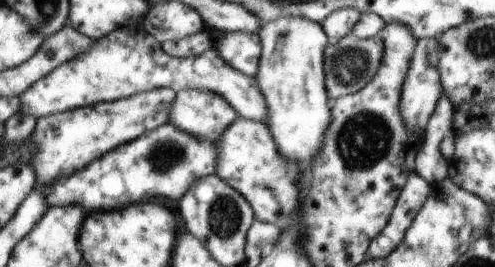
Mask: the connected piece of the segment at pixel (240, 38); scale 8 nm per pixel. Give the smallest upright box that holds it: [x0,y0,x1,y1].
[214,32,262,77]

